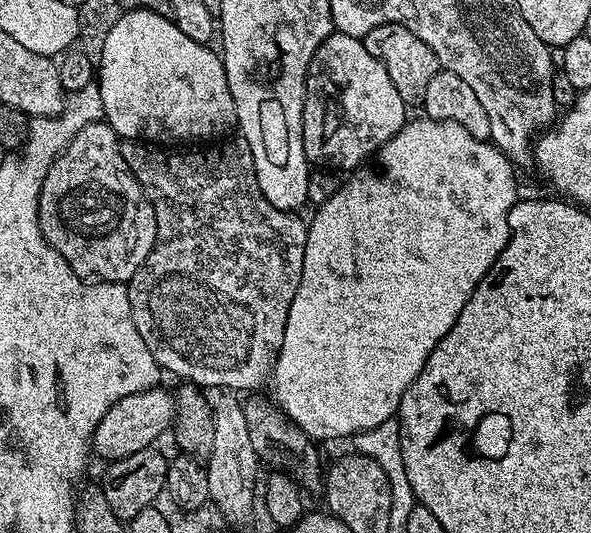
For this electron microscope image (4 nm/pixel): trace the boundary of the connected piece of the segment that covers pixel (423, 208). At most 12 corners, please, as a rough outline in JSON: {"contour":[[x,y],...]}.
{"contour":[[425,115],[308,221],[272,401],[397,414],[510,241],[516,169]]}

